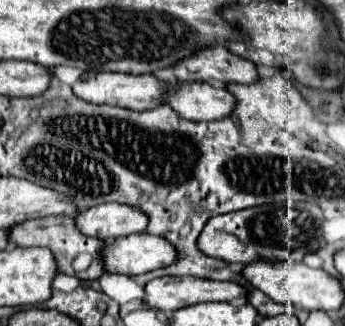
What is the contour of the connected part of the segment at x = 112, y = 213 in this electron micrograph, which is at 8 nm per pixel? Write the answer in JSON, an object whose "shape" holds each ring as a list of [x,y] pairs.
{"shape":[[[103,203],[81,211],[75,221],[85,235],[111,241],[133,233],[143,233],[147,229],[149,217],[139,207],[125,203]]]}

